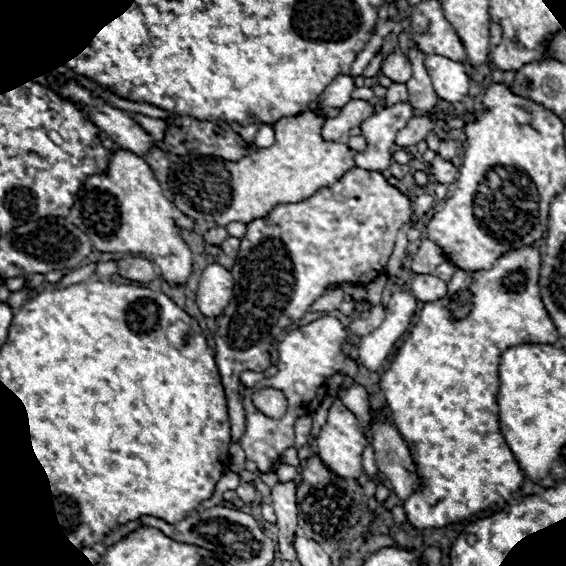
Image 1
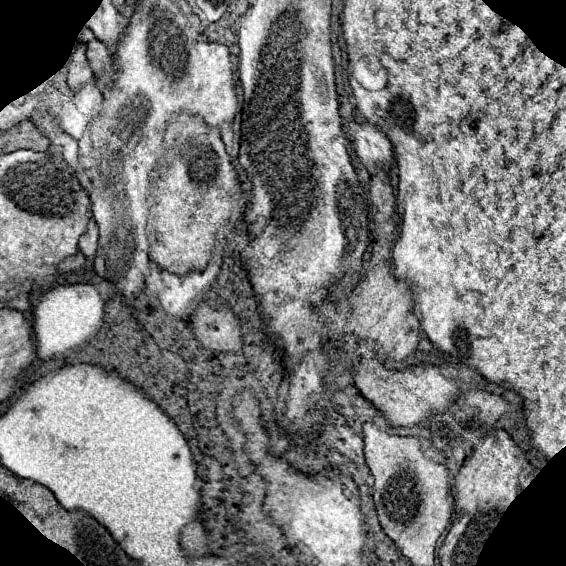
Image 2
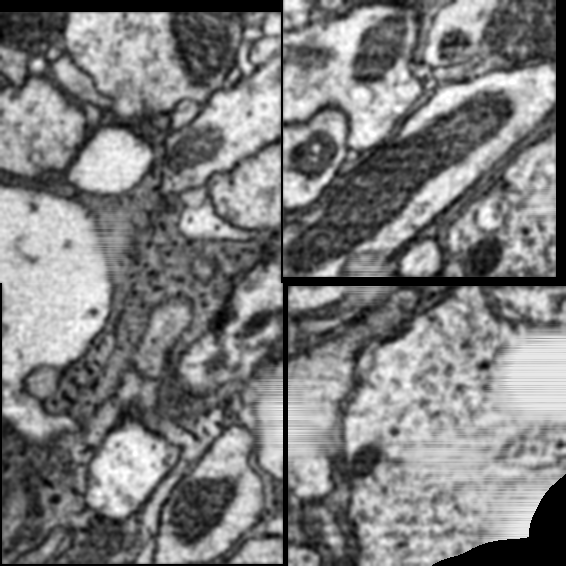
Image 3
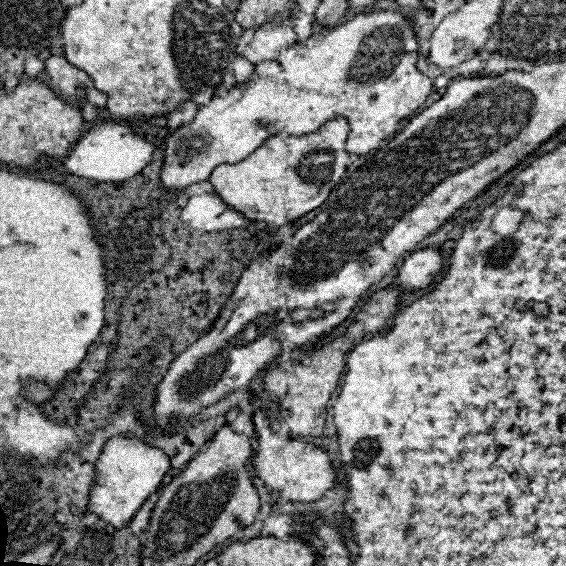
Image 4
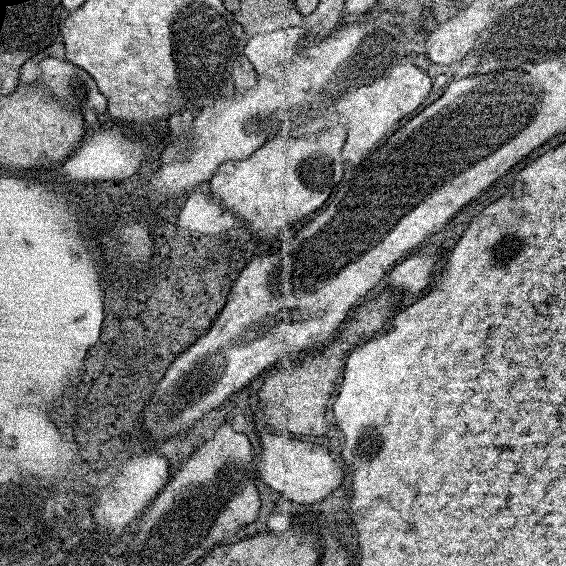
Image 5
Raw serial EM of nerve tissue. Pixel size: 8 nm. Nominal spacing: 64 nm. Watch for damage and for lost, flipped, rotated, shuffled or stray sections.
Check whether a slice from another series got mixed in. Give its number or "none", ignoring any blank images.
1

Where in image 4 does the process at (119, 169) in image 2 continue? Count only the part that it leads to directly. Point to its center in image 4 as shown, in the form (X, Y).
(367, 70)

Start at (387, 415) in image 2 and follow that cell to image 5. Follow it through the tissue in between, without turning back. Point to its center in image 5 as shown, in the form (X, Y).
(306, 474)

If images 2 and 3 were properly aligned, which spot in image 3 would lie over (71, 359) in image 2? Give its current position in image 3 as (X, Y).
(85, 196)

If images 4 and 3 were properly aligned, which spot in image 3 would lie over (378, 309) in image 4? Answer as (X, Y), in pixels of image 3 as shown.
(388, 315)

